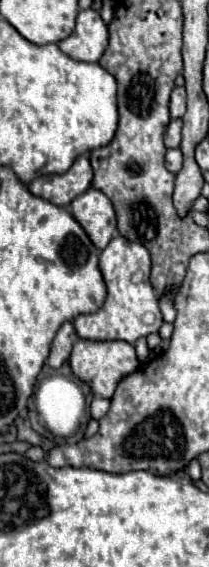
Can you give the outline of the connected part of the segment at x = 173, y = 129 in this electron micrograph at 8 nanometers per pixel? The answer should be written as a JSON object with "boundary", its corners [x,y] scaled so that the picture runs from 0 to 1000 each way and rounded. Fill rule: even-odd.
{"boundary":[[[818,212],[818,219],[799,222],[799,233],[789,233],[789,257],[799,261],[856,261],[856,254],[866,254],[866,222],[876,222],[866,212]]]}

